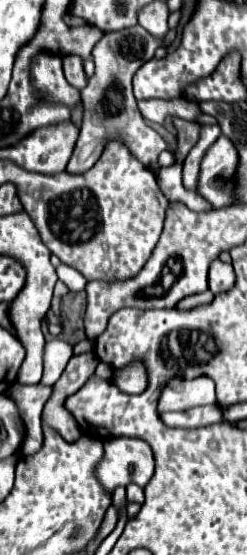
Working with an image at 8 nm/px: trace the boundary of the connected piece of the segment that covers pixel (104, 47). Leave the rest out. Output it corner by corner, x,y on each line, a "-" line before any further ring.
141,25
121,29
121,31
103,33
103,37
93,47
95,75
89,79
89,83
87,83
87,77
83,71
83,59
79,55
65,55
63,57
65,79
75,89
81,89
81,99
83,99
83,109
85,109
83,125
81,125
79,139
77,139
75,149
73,149
71,161
67,165
67,173
89,171
95,165
95,161
101,157
105,141
109,141
109,139
123,141
131,149
131,153
135,153
135,157
139,157
139,161
143,161
143,165
151,167
153,171
157,169
157,157
161,151
167,149
167,145
161,139
161,135
151,127
147,129
149,141
135,141
135,115
139,115
139,111
137,111
137,101
135,101
133,91
131,91
131,79
133,79
135,71
153,57
155,49
157,49
157,41

